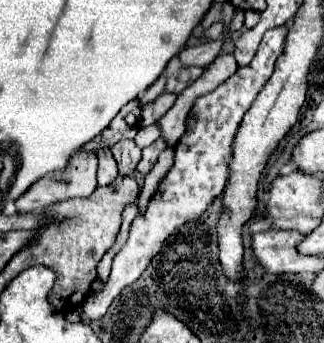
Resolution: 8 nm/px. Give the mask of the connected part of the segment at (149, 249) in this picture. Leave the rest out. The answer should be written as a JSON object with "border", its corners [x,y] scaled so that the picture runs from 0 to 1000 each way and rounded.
{"border":[[[889,70],[827,87],[809,111],[809,128],[802,128],[784,175],[765,192],[735,198],[728,216],[710,222],[698,239],[685,239],[660,268],[617,280],[605,292],[599,315],[586,321],[574,391],[537,426],[537,443],[543,443],[537,484],[525,490],[512,519],[494,531],[488,560],[463,583],[451,624],[426,630],[407,647],[401,694],[383,711],[383,723],[358,741],[340,810],[333,810],[321,845],[296,869],[284,869],[259,886],[259,898],[253,898],[259,939],[284,939],[284,933],[315,927],[327,915],[333,892],[346,886],[346,875],[377,851],[377,840],[401,834],[414,816],[426,816],[438,805],[463,752],[481,746],[481,735],[494,735],[500,706],[549,659],[574,653],[580,641],[605,641],[605,630],[617,630],[642,606],[642,595],[691,554],[691,536],[698,536],[704,501],[710,501],[710,472],[716,472],[722,397],[747,362],[753,327],[765,327],[765,315],[790,292],[796,268],[833,233],[846,192],[852,192],[852,175],[877,152],[889,87],[895,87]]]}

